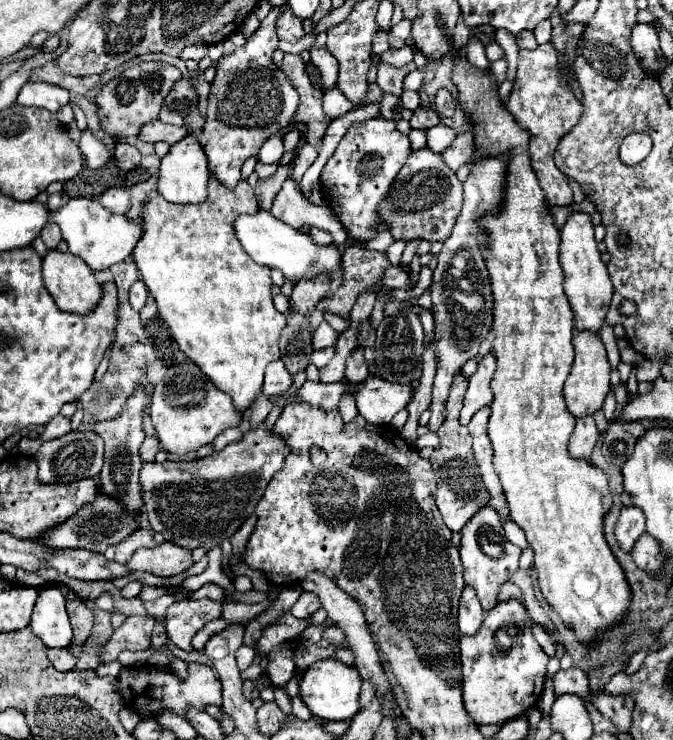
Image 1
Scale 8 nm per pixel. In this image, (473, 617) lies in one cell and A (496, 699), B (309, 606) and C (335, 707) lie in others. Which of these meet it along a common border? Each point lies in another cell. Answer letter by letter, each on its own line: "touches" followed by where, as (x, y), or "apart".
A: touches (477, 629)
B: apart
C: apart

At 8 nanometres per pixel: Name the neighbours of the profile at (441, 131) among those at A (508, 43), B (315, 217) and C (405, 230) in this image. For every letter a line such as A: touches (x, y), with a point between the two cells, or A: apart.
A: apart
B: apart
C: touches (433, 150)

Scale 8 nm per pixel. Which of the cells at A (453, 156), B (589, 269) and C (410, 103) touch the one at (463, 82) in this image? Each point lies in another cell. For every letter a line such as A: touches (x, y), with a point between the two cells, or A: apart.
A: touches (473, 145)
B: touches (563, 279)
C: apart

